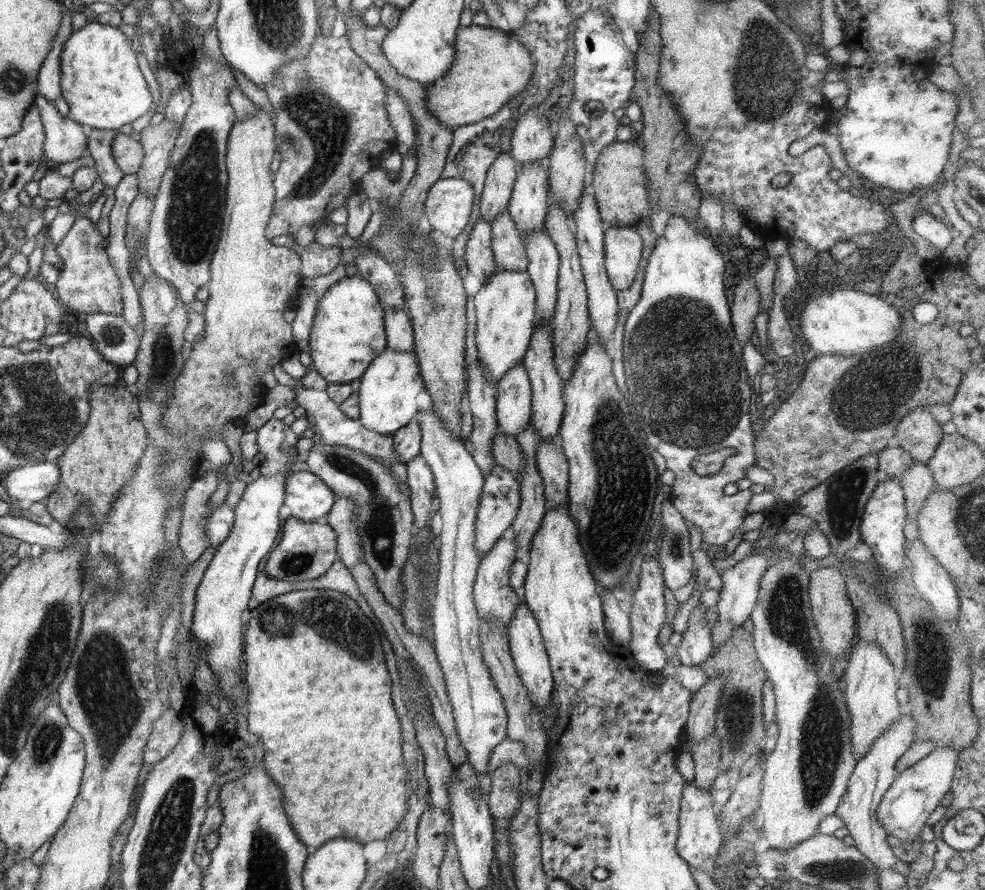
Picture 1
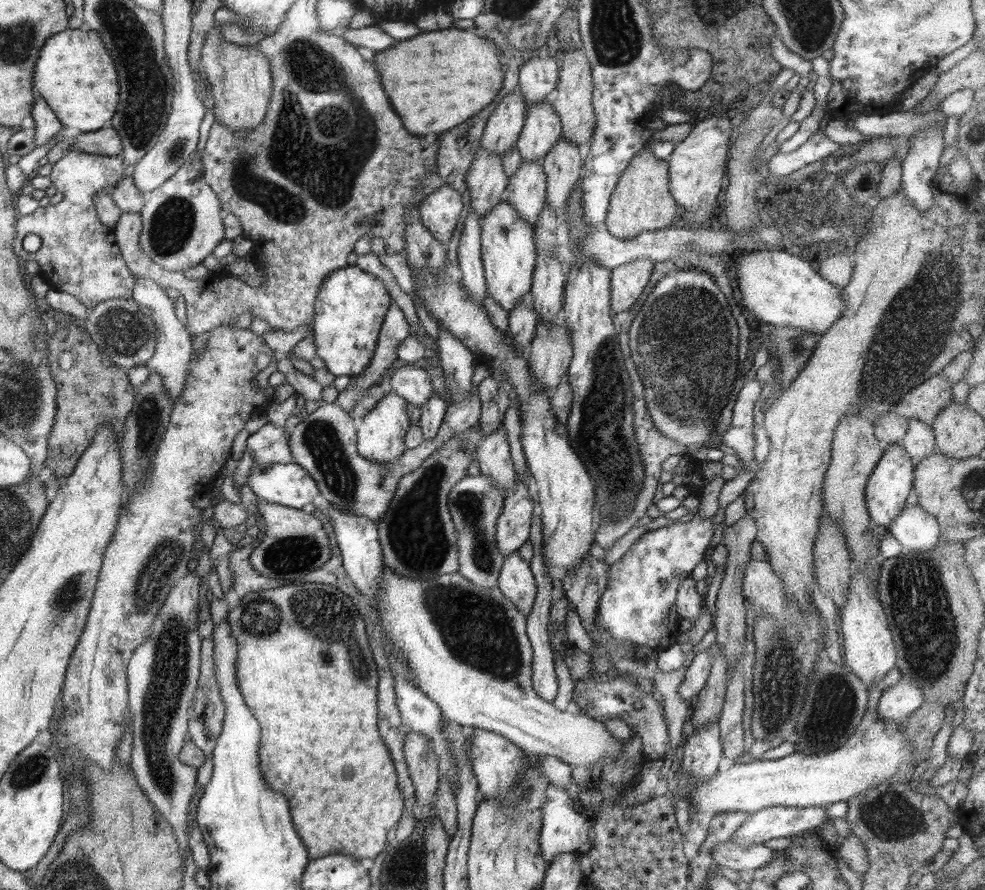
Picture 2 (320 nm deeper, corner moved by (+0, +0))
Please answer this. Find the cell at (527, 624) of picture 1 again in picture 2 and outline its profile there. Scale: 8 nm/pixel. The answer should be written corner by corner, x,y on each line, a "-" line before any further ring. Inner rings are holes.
512,552
505,558
497,586
522,614
530,614
535,601
537,582
529,562
522,560
518,552

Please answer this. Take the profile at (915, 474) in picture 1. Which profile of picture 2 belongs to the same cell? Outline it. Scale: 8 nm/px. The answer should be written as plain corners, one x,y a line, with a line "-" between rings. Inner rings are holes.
910,418
907,422
909,423
908,432
900,445
909,452
916,466
923,458
934,454
938,448
931,426
926,426
916,418

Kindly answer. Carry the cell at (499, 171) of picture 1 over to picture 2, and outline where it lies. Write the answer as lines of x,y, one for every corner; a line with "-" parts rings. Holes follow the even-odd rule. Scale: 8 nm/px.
519,87
507,94
486,121
481,146
489,153
498,153
500,156
515,147
524,126
527,105

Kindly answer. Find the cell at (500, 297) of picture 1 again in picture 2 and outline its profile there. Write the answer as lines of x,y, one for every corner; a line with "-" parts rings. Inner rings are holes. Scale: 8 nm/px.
507,199
500,201
481,218
481,257
488,296
509,315
524,295
531,293
538,253
533,228
513,209

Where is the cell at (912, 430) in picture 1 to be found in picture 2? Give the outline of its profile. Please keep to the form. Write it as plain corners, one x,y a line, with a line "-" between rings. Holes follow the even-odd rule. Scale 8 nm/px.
940,373
901,396
894,412
908,420
916,418
926,426
932,426
945,406
953,401
953,383

